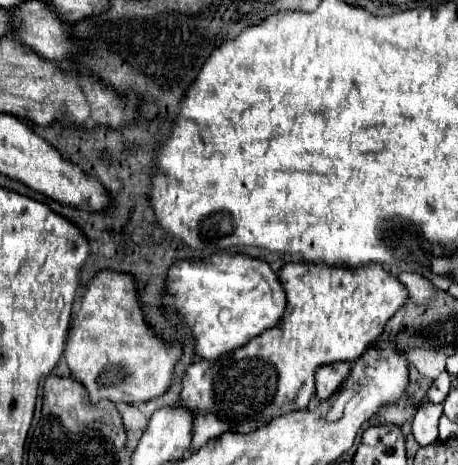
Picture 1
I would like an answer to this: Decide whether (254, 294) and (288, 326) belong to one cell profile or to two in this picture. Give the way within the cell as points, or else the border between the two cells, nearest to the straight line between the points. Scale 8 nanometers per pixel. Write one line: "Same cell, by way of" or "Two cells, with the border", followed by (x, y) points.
Two cells, with the border (258, 336), (262, 332), (270, 331), (274, 328), (282, 319), (282, 316), (284, 316), (287, 308), (287, 296), (282, 282)

